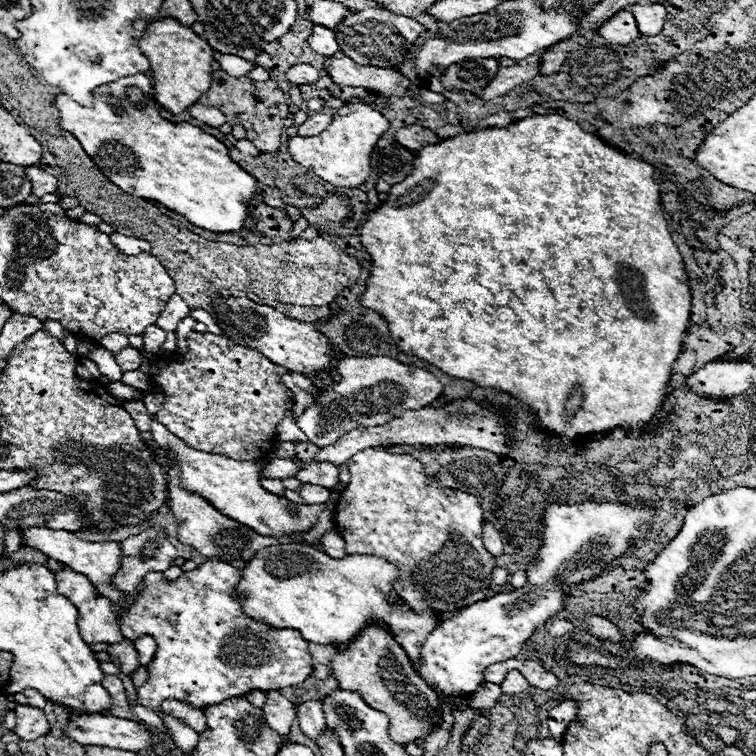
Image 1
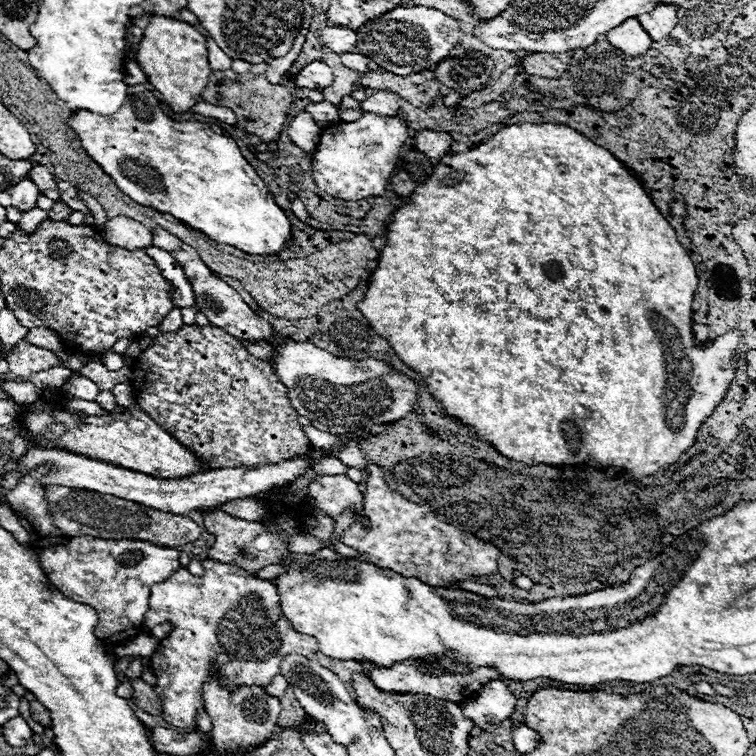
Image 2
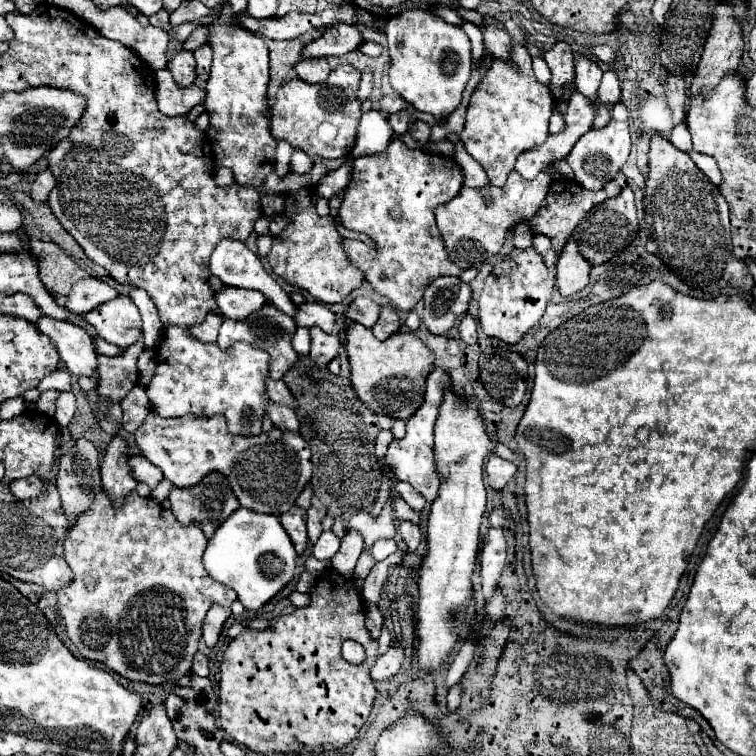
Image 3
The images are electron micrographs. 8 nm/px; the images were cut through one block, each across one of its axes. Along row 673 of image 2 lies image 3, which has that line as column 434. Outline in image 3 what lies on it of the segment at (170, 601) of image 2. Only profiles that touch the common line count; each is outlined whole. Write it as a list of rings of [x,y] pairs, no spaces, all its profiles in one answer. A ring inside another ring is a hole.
[[[396,138],[388,144],[384,152],[360,156],[354,160],[354,172],[350,176],[350,184],[344,190],[344,200],[338,218],[342,220],[342,226],[346,230],[374,238],[378,248],[372,250],[358,238],[342,238],[342,248],[352,266],[356,266],[364,274],[364,280],[398,312],[410,312],[422,300],[424,288],[428,286],[430,280],[436,280],[440,276],[462,274],[462,270],[458,270],[458,266],[448,258],[444,240],[434,220],[434,208],[442,202],[450,202],[460,192],[462,184],[464,184],[462,170],[452,156],[412,150],[402,140]]]

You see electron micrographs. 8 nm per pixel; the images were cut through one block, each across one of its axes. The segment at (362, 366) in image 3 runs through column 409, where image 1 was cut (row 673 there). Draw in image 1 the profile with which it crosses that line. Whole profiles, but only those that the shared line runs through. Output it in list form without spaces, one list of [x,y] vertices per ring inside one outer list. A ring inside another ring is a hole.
[[[372,622],[364,626],[348,644],[338,644],[330,668],[342,690],[358,692],[370,708],[380,710],[390,718],[390,738],[394,738],[394,742],[404,746],[410,740],[424,738],[436,724],[436,692],[420,678],[404,648],[382,622]]]

